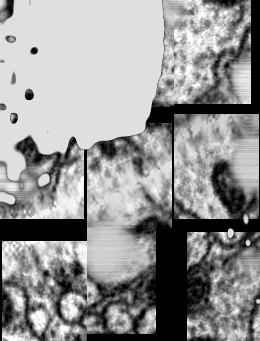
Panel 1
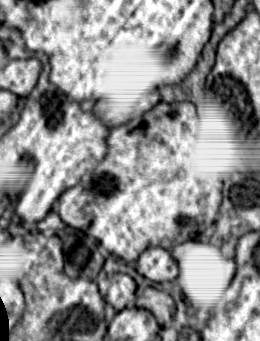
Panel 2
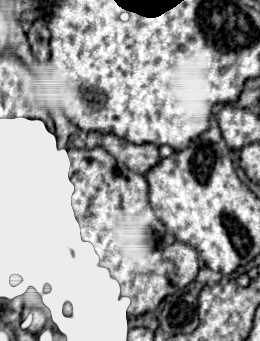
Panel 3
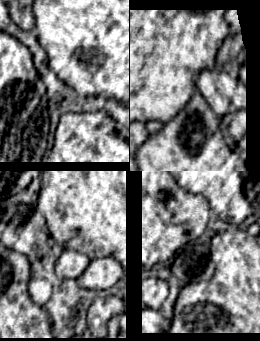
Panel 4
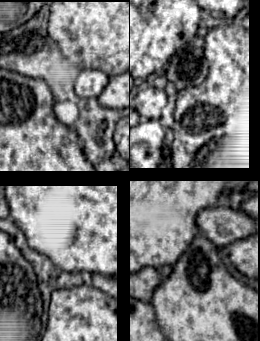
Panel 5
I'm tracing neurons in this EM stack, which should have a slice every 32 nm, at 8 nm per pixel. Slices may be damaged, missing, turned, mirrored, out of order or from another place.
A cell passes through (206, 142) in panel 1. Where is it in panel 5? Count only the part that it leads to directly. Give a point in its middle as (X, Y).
(201, 307)

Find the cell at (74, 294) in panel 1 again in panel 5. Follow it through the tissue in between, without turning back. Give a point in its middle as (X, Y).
(89, 83)

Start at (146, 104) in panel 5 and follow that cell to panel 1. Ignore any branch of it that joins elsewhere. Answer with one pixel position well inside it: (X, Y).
(116, 322)

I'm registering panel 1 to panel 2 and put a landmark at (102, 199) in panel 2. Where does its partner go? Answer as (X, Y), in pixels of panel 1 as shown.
(140, 234)

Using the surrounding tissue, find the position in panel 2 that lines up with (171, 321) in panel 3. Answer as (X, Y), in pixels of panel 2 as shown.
(90, 265)

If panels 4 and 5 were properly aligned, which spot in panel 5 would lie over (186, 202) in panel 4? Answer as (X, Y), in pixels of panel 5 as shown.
(173, 5)

